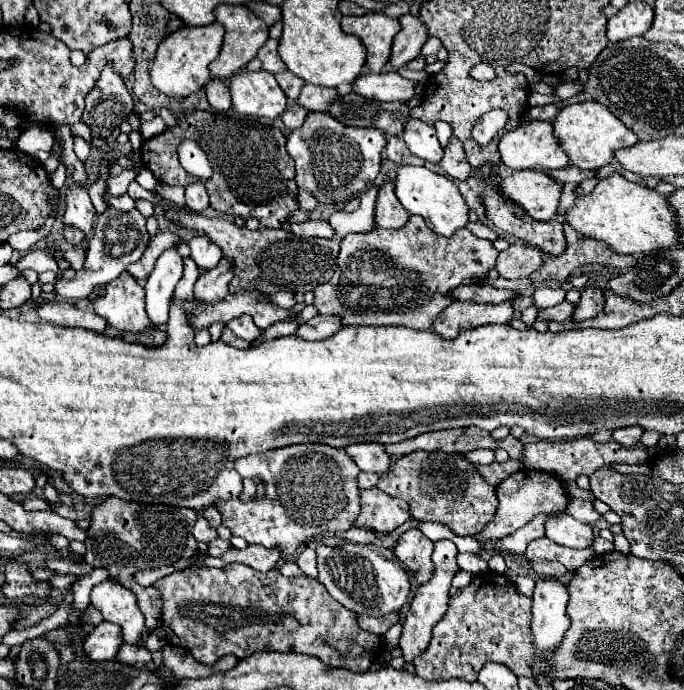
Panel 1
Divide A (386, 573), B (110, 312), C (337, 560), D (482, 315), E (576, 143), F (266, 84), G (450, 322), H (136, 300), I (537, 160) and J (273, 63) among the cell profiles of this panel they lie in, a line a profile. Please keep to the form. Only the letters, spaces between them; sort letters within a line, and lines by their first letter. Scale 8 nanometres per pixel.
A C
B H
D G
E
F
I
J

